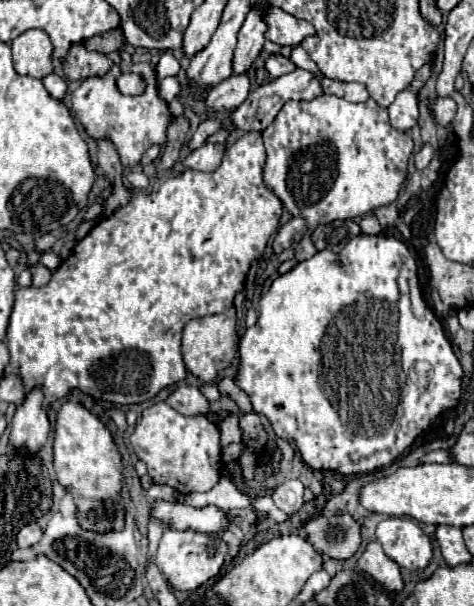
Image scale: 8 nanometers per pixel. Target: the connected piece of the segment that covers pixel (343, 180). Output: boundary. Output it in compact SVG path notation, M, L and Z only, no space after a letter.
M322 95L312 101L288 101L262 135L268 155L264 167L266 185L292 215L304 217L310 229L336 219L364 217L378 207L392 205L406 181L408 161L414 153L412 137L406 131L390 127L388 111L374 99L350 103L336 95Z

